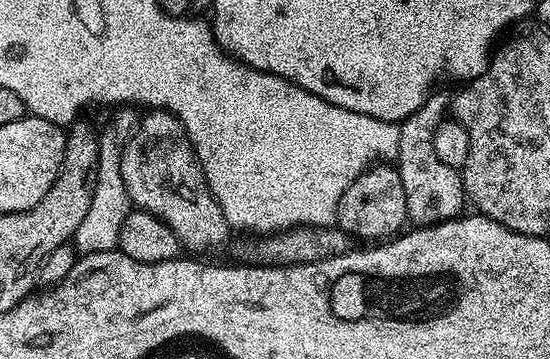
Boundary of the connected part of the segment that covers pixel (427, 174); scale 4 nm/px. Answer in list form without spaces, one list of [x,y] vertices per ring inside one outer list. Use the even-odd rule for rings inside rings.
[[[430,91],[423,106],[419,106],[415,114],[411,114],[399,124],[399,150],[395,167],[403,178],[403,190],[409,211],[408,219],[417,226],[453,220],[456,216],[462,215],[467,208],[465,185],[461,183],[460,171],[445,165],[435,155],[433,131],[444,122],[451,112],[450,93],[437,91]]]

